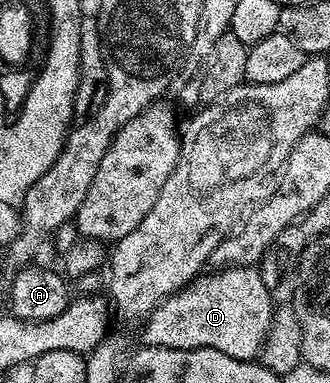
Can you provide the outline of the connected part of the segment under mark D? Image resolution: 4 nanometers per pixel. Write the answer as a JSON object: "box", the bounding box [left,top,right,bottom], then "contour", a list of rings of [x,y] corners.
{"box":[143,265,273,360],"contour":[[[230,265],[216,272],[220,273],[205,272],[195,277],[189,285],[167,297],[143,322],[143,344],[161,345],[171,349],[217,349],[234,359],[257,360],[268,343],[268,332],[272,326],[273,290],[268,289],[262,281],[259,268],[251,265]]]}

